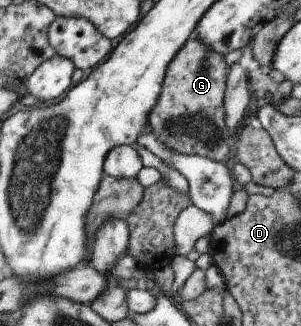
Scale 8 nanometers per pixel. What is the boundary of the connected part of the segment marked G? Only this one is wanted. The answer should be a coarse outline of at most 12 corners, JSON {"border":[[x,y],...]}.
{"border":[[188,38],[146,125],[177,154],[229,163],[224,56]]}

